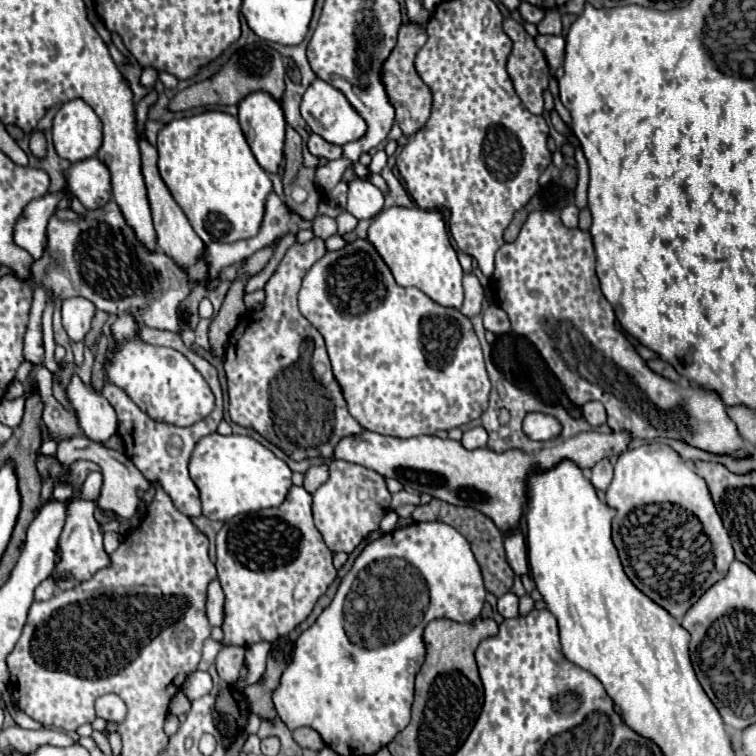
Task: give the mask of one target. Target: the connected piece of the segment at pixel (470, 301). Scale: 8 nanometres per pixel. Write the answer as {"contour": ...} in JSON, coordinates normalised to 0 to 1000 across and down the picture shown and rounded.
{"contour":[[[614,364],[614,401],[611,401],[611,414],[616,419],[627,419],[638,409],[638,396],[640,396],[640,382],[630,364]]]}

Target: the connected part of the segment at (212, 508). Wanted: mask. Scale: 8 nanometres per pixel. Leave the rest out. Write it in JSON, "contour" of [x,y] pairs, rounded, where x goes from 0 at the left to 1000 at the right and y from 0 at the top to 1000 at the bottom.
{"contour":[[[278,573],[267,578],[254,597],[249,623],[265,649],[267,681],[286,689],[302,689],[315,679],[365,671],[386,644],[384,618],[328,575]]]}

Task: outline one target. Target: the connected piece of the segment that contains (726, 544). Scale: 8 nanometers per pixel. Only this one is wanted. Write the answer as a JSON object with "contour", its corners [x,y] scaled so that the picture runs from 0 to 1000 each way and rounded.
{"contour":[[[860,586],[823,599],[812,615],[812,634],[802,649],[802,665],[815,673],[810,713],[833,769],[897,821],[905,811],[960,758],[971,742],[963,702],[942,663],[934,636],[886,589]]]}

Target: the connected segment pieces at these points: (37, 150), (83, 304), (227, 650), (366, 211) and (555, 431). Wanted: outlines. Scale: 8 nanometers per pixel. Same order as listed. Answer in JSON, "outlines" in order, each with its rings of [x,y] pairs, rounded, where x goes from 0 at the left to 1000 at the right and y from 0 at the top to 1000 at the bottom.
{"outlines":[[[[45,176],[40,181],[40,200],[48,205],[48,208],[58,208],[61,205],[61,184],[56,176]]],[[[93,393],[82,398],[82,433],[87,435],[95,451],[108,451],[119,438],[119,427],[124,419],[122,398],[111,393]]],[[[296,856],[286,869],[286,885],[302,906],[312,906],[323,882],[323,856]]],[[[466,237],[460,242],[460,271],[458,279],[466,282],[471,290],[492,290],[508,274],[508,258],[497,245],[481,237]]],[[[696,546],[690,557],[690,570],[704,583],[735,583],[741,581],[743,562],[735,552],[725,546]]]]}

